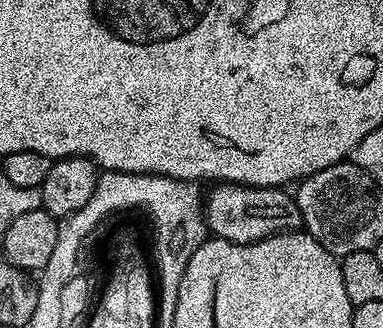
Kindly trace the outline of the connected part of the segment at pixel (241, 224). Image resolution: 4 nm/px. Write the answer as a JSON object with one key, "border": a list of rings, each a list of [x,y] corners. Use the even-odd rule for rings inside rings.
{"border":[[[215,184],[205,194],[203,217],[207,220],[207,229],[216,238],[224,238],[237,244],[259,242],[262,238],[271,238],[274,234],[295,232],[303,226],[303,217],[297,208],[294,197],[286,189],[277,186],[237,186],[234,184]]]}

